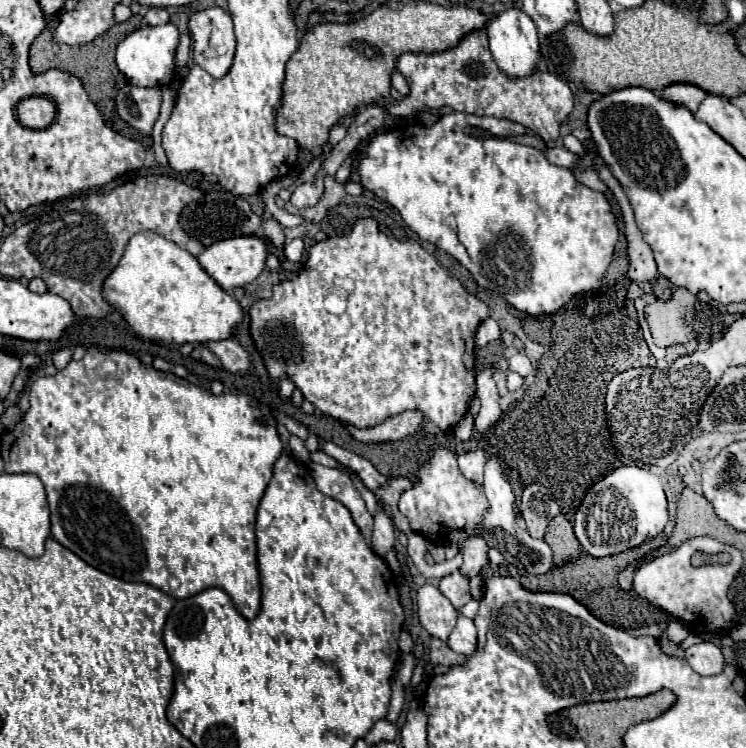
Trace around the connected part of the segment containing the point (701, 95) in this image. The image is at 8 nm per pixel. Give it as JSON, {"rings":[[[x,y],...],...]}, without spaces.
{"rings":[[[679,82],[679,84],[667,86],[667,88],[661,92],[661,96],[667,98],[667,100],[673,100],[673,102],[677,102],[677,104],[685,104],[691,112],[697,112],[701,100],[705,100],[705,96],[709,96],[709,92],[703,90],[703,88],[699,88],[699,86]]]}

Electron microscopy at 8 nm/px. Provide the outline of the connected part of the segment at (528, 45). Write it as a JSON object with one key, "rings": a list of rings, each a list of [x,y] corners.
{"rings":[[[509,6],[507,10],[495,14],[487,22],[487,38],[491,54],[497,62],[497,66],[507,76],[527,76],[535,70],[535,64],[539,60],[539,40],[537,40],[537,28],[533,20],[519,8]]]}

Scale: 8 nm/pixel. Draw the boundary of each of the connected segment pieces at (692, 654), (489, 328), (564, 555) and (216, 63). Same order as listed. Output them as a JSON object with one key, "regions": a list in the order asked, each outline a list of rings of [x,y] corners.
{"regions":[[[[701,642],[685,650],[685,660],[701,676],[717,676],[723,672],[725,662],[721,648],[713,642]]],[[[487,318],[481,326],[479,326],[479,330],[477,330],[477,346],[485,346],[487,342],[491,342],[491,340],[497,340],[501,336],[501,332],[499,332],[499,326],[497,326],[497,322],[493,320],[493,318]]],[[[557,514],[553,520],[549,520],[547,532],[545,532],[545,542],[553,550],[555,566],[573,562],[581,554],[581,544],[577,542],[577,538],[573,534],[571,522],[563,514]]],[[[205,8],[189,18],[187,28],[193,40],[193,60],[213,78],[225,76],[235,54],[231,16],[221,8]]]]}

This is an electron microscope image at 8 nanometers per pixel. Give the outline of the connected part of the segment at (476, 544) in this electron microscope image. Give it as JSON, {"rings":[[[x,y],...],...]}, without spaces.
{"rings":[[[433,446],[427,452],[425,464],[417,470],[417,480],[413,488],[405,490],[399,498],[399,512],[409,518],[413,532],[421,534],[427,542],[437,546],[457,546],[463,554],[463,566],[459,572],[463,576],[479,576],[489,564],[489,544],[485,544],[485,530],[481,528],[483,512],[489,508],[485,500],[485,490],[473,480],[465,480],[457,468],[457,456],[443,446]]]}

